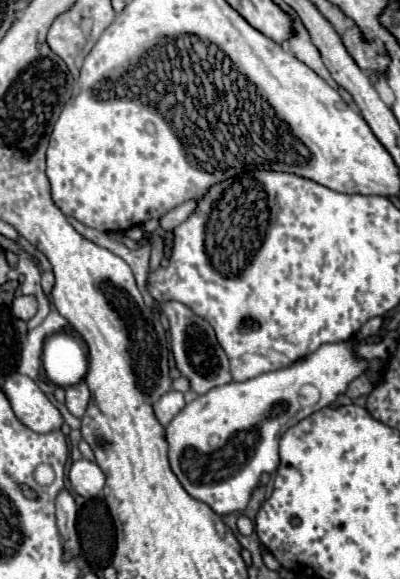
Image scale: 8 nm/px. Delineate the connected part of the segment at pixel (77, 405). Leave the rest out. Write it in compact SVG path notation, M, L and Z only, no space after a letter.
M78 382L74 386L66 388L66 408L72 416L82 418L86 406L88 406L88 398L90 398L90 390L86 386L86 382Z

